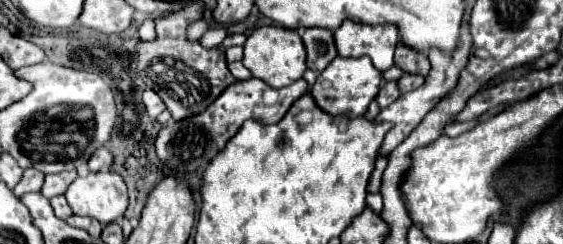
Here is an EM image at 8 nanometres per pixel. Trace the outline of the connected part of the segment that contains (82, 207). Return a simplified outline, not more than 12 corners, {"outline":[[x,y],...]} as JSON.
{"outline":[[119,173],[77,177],[65,193],[75,215],[107,225],[125,215]]}

